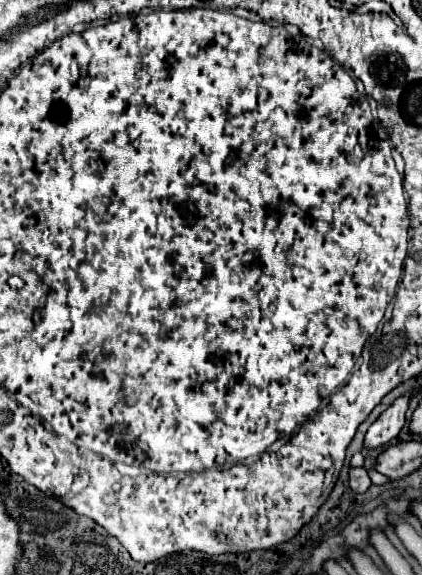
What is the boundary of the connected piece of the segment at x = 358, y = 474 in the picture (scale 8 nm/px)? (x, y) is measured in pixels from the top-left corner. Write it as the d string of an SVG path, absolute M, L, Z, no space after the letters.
M359 467L359 469L349 469L349 487L355 491L355 493L365 493L369 489L371 481L369 481L369 475L365 471L365 467Z

